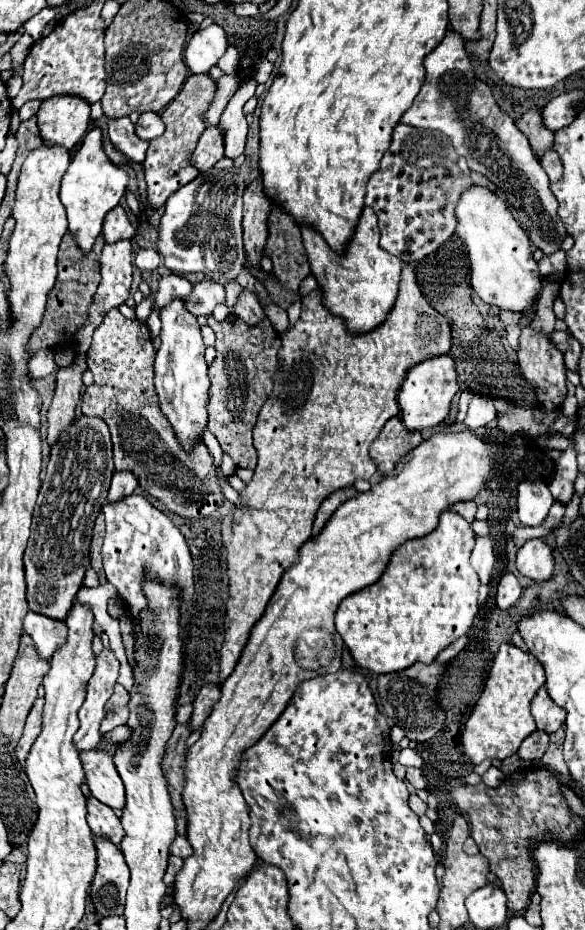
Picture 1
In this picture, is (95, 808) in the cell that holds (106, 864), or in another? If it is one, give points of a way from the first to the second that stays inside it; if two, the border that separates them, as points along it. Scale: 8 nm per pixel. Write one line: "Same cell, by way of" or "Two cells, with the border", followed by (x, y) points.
Two cells, with the border (94, 836), (104, 836), (110, 838), (118, 847), (120, 847)

